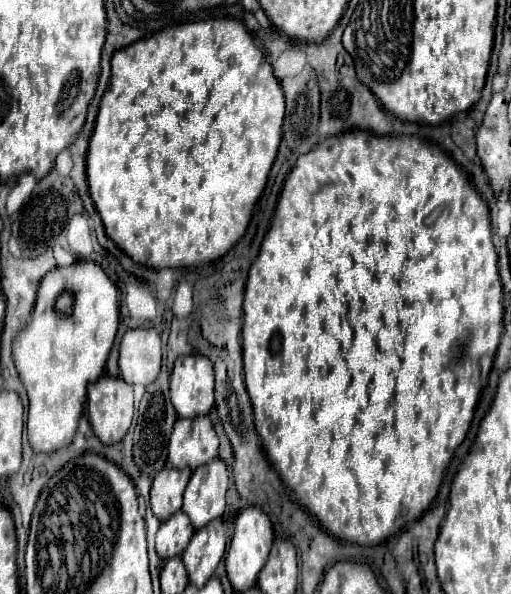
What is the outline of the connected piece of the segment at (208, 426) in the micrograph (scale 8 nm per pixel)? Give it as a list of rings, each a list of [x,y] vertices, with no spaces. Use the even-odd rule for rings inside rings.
[[[208,415],[176,419],[168,441],[168,463],[172,467],[196,469],[218,457],[218,437]]]

